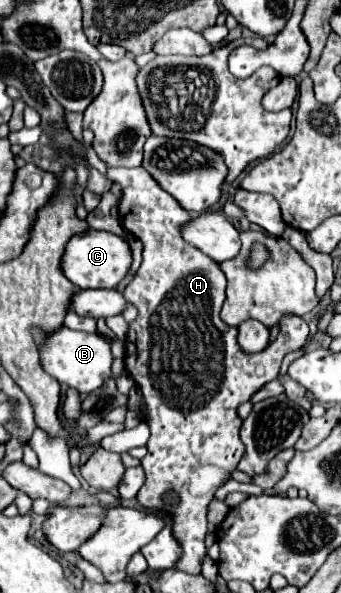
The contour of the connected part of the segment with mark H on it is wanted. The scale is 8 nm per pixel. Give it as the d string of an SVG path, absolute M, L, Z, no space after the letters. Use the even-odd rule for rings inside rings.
M108 168L108 178L110 178L110 182L116 182L116 184L122 186L122 198L120 198L120 204L118 204L118 212L120 212L120 218L122 218L122 226L124 226L134 238L138 238L138 240L142 242L142 246L144 246L144 250L142 250L142 258L144 258L144 260L142 260L142 264L140 264L140 268L138 268L138 272L136 272L136 278L134 278L134 280L126 286L126 290L124 290L124 298L126 298L128 302L132 302L132 304L138 308L138 316L136 316L134 322L130 322L128 336L126 336L126 360L124 360L124 366L126 366L126 372L132 376L132 380L138 384L138 388L140 388L140 392L142 392L142 396L144 396L144 404L146 404L146 418L144 418L144 422L146 422L148 428L150 428L150 440L148 440L148 444L146 444L148 454L142 458L142 468L144 468L144 472L146 472L146 482L144 482L144 486L140 488L136 500L138 500L138 504L140 504L144 510L150 510L150 512L158 512L158 510L166 510L166 508L172 510L172 512L168 514L170 520L172 520L172 534L174 534L174 538L178 540L178 544L180 544L180 548L182 548L182 556L176 560L176 566L174 566L174 568L180 570L180 572L192 574L192 576L200 576L200 572L202 572L202 560L204 560L204 556L206 556L206 546L204 546L204 534L206 534L206 506L208 506L210 500L214 498L214 492L216 492L226 480L230 480L230 472L238 466L238 462L240 462L240 458L242 458L242 454L244 454L244 444L240 442L240 436L238 436L240 426L242 426L242 418L238 416L238 406L244 404L244 402L248 402L248 400L250 400L250 398L252 398L266 382L270 382L270 380L274 380L274 378L278 376L278 372L280 372L280 362L282 362L282 358L284 358L288 352L298 350L298 348L302 348L302 346L306 344L306 338L308 338L308 324L306 324L300 316L281 318L280 334L278 334L278 338L276 338L274 342L270 342L262 352L246 354L246 352L238 346L238 330L236 330L234 326L228 326L228 324L224 324L224 322L220 320L220 308L222 308L222 302L224 302L224 298L226 298L226 276L222 274L222 270L218 268L218 264L216 264L214 260L210 260L206 254L198 252L198 248L186 244L186 242L182 240L182 236L180 236L180 224L182 224L184 220L188 220L190 214L188 214L186 210L182 210L182 206L180 206L168 192L164 192L164 190L158 186L158 182L156 182L144 168ZM168 490L178 492L180 502L178 502L176 506L162 506L162 498L160 498L160 496L162 496L162 492L168 492Z

